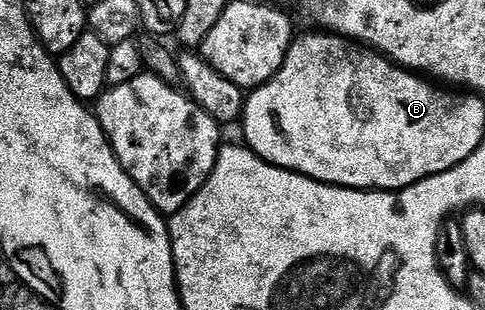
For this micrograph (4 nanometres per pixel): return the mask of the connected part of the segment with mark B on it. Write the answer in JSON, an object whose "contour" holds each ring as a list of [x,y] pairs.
{"contour":[[[314,30],[311,36],[295,39],[291,44],[282,69],[266,84],[253,89],[245,97],[245,111],[240,119],[240,129],[246,135],[245,143],[250,151],[255,152],[262,160],[275,164],[278,168],[286,168],[290,172],[298,172],[318,180],[322,184],[334,184],[338,188],[360,188],[363,190],[397,190],[407,188],[429,176],[447,172],[452,166],[464,162],[468,158],[466,152],[466,94],[454,90],[443,90],[435,86],[429,79],[415,74],[405,68],[399,68],[392,60],[344,36],[327,34],[322,30]]]}

